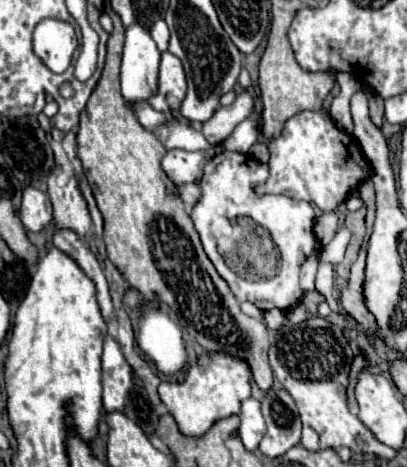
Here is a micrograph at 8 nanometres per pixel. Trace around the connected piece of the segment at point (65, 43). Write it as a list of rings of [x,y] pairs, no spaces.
[[[43,19],[33,33],[33,49],[53,73],[63,73],[77,49],[75,31],[69,23]]]

